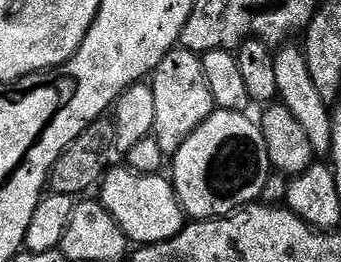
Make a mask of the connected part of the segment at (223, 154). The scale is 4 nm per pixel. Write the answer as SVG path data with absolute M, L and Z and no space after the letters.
M216 109L174 153L169 180L188 218L214 221L260 200L265 181L273 170L263 132L247 116L246 112Z

